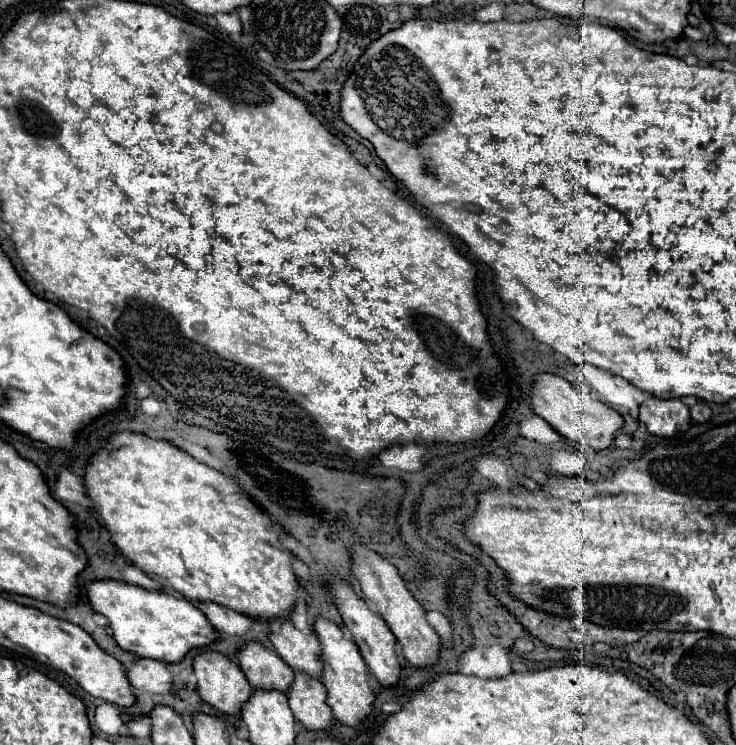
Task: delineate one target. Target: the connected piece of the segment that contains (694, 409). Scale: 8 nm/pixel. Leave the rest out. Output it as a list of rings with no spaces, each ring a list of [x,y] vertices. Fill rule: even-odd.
[[[695,402],[695,404],[691,406],[691,418],[693,418],[695,422],[707,422],[709,416],[711,416],[711,410],[709,410],[707,404]]]

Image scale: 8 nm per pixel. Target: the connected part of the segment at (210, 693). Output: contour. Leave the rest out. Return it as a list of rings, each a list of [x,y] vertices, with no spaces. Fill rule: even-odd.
[[[201,650],[195,658],[193,658],[193,670],[197,676],[197,692],[201,694],[201,698],[215,706],[221,714],[229,716],[229,714],[239,714],[241,704],[251,696],[253,686],[249,684],[249,680],[245,678],[245,674],[241,672],[241,668],[227,658],[221,652],[215,650]]]

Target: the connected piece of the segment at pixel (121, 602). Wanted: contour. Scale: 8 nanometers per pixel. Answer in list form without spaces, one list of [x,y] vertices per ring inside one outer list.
[[[91,580],[85,582],[83,588],[91,610],[107,618],[117,646],[137,656],[179,662],[191,648],[203,648],[217,638],[209,620],[185,598],[161,590],[145,590],[119,580]]]

